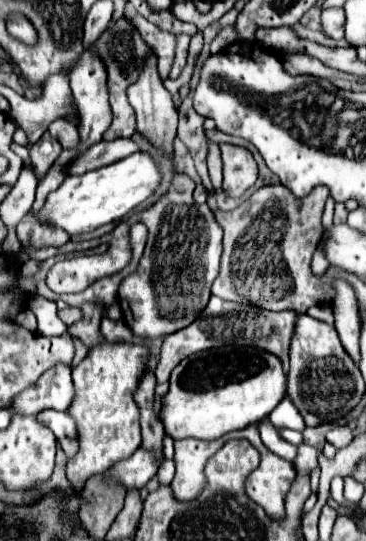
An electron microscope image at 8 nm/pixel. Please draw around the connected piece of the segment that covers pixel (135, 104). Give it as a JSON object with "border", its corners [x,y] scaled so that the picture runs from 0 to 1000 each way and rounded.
{"border":[[[407,91],[396,113],[391,113],[391,131],[380,146],[347,161],[347,179],[358,198],[374,209],[374,246],[402,257],[418,272],[445,275],[456,290],[473,287],[473,257],[484,246],[484,201],[473,194],[467,172],[445,161],[445,150],[429,135],[429,102],[418,91]]]}

